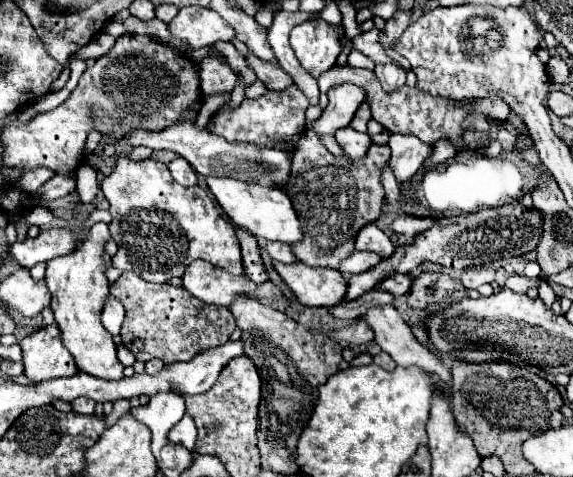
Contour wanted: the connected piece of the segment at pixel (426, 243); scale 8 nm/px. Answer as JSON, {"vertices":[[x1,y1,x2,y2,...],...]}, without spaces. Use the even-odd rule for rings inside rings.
{"vertices":[[511,202,497,208,483,208,479,212,461,214,455,218,441,218,429,230,417,234,413,242,395,248,395,252,387,260,381,260,381,264,377,264,369,272,353,274,349,280,345,300,363,296,365,292,373,290,379,282,383,282,393,274,411,274,423,262,441,264,451,270,463,270,469,266,471,268,489,266,499,258,529,254,537,248,541,240,541,228,543,228,541,222,543,222,541,214,533,208,525,208,521,202]]}

